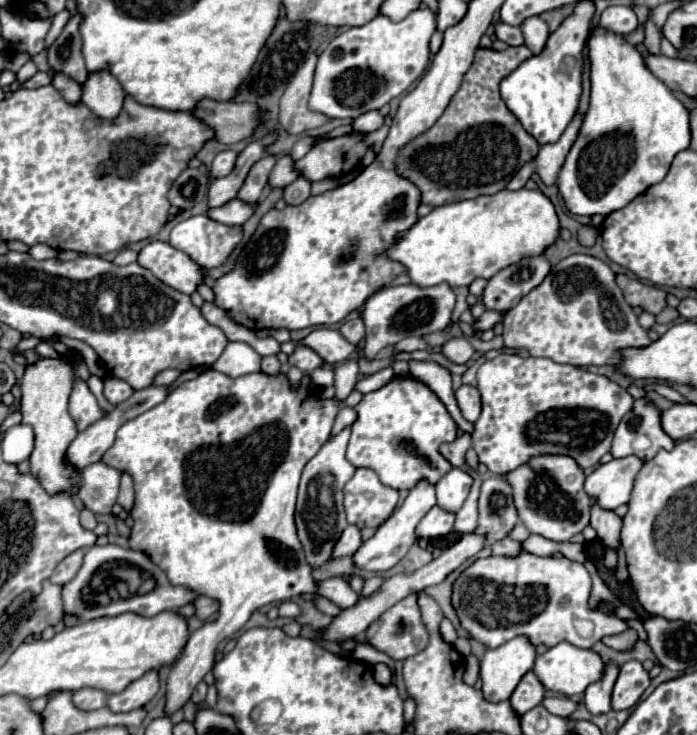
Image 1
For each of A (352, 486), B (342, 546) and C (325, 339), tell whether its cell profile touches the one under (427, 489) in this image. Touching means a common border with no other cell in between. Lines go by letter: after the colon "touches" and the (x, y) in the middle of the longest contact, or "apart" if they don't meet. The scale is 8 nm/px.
A: touches (390, 515)
B: touches (358, 548)
C: apart

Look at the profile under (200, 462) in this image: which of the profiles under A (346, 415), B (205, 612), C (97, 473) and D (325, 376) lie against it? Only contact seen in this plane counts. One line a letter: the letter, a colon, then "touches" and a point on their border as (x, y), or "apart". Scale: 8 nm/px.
A: touches (336, 415)
B: touches (214, 600)
C: touches (112, 466)
D: touches (311, 384)

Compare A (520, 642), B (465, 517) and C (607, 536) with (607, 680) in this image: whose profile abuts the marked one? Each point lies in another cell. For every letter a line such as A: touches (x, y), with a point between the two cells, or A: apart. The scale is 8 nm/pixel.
A: apart
B: apart
C: apart

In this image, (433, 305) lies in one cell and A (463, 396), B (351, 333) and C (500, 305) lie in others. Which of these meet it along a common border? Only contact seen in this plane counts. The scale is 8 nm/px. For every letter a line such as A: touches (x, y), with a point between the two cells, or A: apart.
A: apart
B: touches (364, 328)
C: apart

